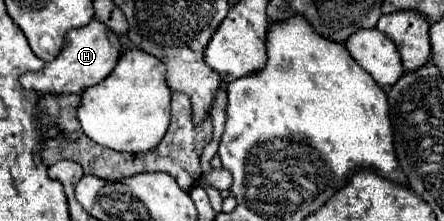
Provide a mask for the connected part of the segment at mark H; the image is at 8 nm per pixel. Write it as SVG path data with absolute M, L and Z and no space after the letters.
M93 18L87 26L67 32L65 46L61 48L59 56L53 62L45 64L41 72L23 74L19 80L25 88L37 90L41 94L81 94L85 88L99 84L113 72L119 54L121 42L115 36L115 32L111 32L101 20Z

